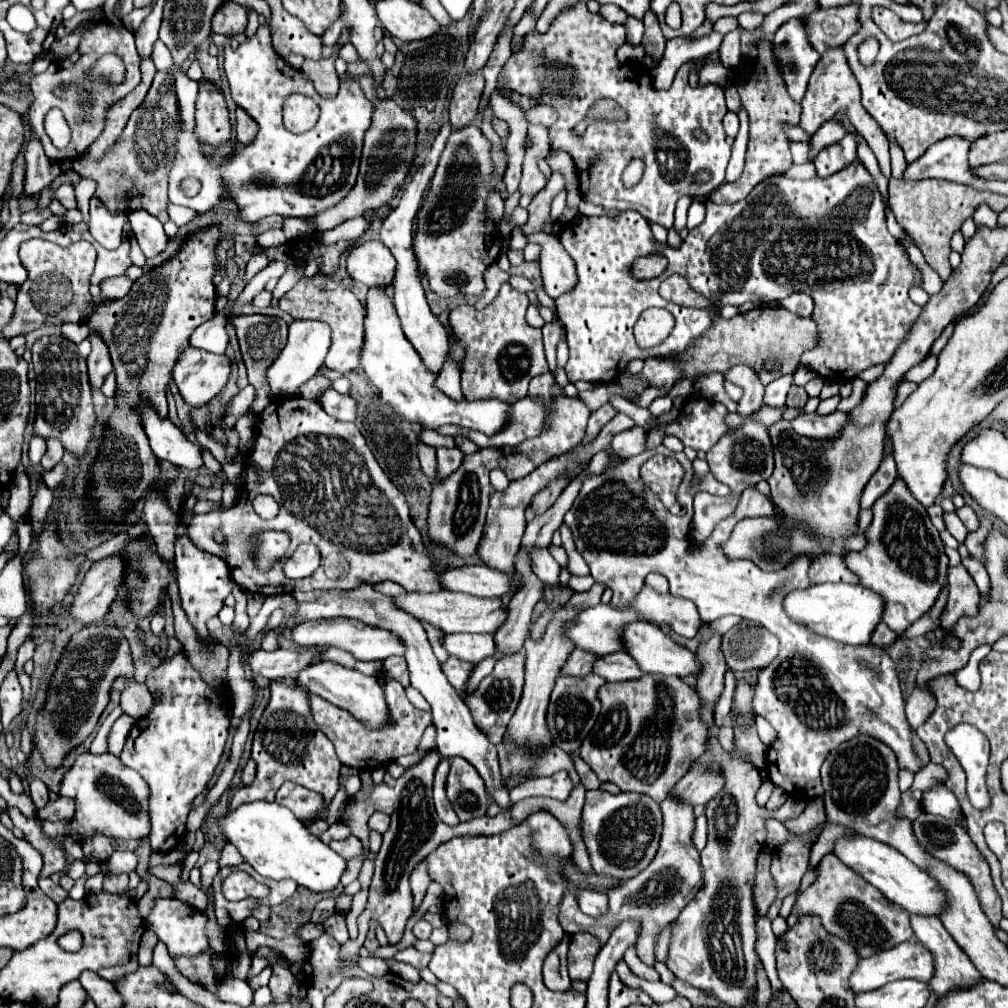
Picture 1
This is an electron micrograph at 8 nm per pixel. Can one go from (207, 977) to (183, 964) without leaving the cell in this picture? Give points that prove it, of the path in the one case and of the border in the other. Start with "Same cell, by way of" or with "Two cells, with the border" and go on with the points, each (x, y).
Same cell, by way of (199, 974)

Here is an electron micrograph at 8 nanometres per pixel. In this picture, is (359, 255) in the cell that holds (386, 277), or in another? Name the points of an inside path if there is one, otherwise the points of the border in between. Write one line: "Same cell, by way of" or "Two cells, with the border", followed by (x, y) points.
Same cell, by way of (374, 267)

